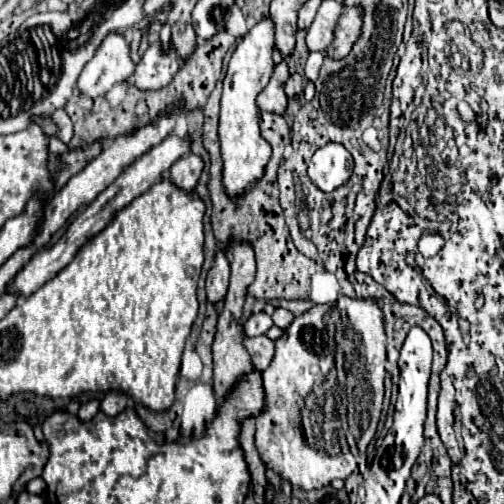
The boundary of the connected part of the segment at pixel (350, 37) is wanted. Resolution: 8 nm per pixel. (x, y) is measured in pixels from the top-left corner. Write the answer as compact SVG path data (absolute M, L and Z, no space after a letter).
M347 8L345 10L345 22L337 22L333 42L327 48L327 54L331 58L345 58L349 54L357 34L361 28L361 8Z

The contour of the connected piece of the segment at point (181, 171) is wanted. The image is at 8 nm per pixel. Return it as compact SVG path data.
M189 154L185 158L179 158L171 166L171 178L177 182L177 186L185 186L185 190L193 190L199 182L199 176L205 168L205 162L197 154Z

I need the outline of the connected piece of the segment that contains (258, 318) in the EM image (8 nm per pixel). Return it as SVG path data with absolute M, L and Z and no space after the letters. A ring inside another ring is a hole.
M259 312L259 314L253 314L247 322L245 322L245 334L247 336L259 336L259 334L265 334L269 328L273 326L273 320L269 314L265 312Z

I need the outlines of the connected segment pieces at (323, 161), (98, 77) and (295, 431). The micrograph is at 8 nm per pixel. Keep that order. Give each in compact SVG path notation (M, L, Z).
M335 142L319 148L309 162L309 178L323 192L333 192L341 184L345 184L351 172L353 156L345 150L345 146Z
M111 32L97 48L95 56L85 64L77 86L89 98L105 96L109 88L121 80L127 80L135 70L131 60L131 48L125 34Z
M339 296L339 300L333 302L333 304L315 304L305 314L297 316L291 322L291 326L283 332L283 336L279 340L275 340L275 358L271 360L269 368L263 372L263 388L265 388L265 394L267 394L265 396L267 410L257 416L255 446L257 446L257 452L261 454L261 460L265 462L265 466L275 468L275 472L279 472L285 480L289 480L293 486L301 486L303 490L313 490L313 488L327 486L333 478L343 478L345 480L353 470L357 470L359 452L357 452L355 446L351 446L351 442L347 438L347 430L349 430L349 426L367 426L367 442L371 442L371 438L375 436L381 406L383 406L385 362L387 362L387 336L385 336L385 324L383 324L383 310L377 306L377 302L373 298L357 300L357 298L349 298L349 296Z

